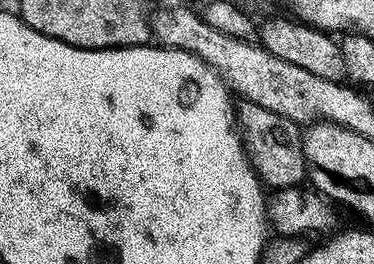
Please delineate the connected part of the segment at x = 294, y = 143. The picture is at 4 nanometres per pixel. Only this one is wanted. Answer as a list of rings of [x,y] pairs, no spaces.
[[[240,99],[233,111],[235,131],[239,133],[239,141],[243,144],[247,161],[251,163],[260,183],[271,190],[298,187],[307,176],[300,127],[292,120],[266,110],[265,106],[257,106],[257,102]]]

